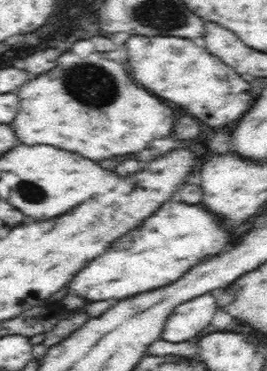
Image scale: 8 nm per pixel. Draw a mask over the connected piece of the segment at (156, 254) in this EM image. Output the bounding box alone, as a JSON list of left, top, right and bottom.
[66,203,234,301]

